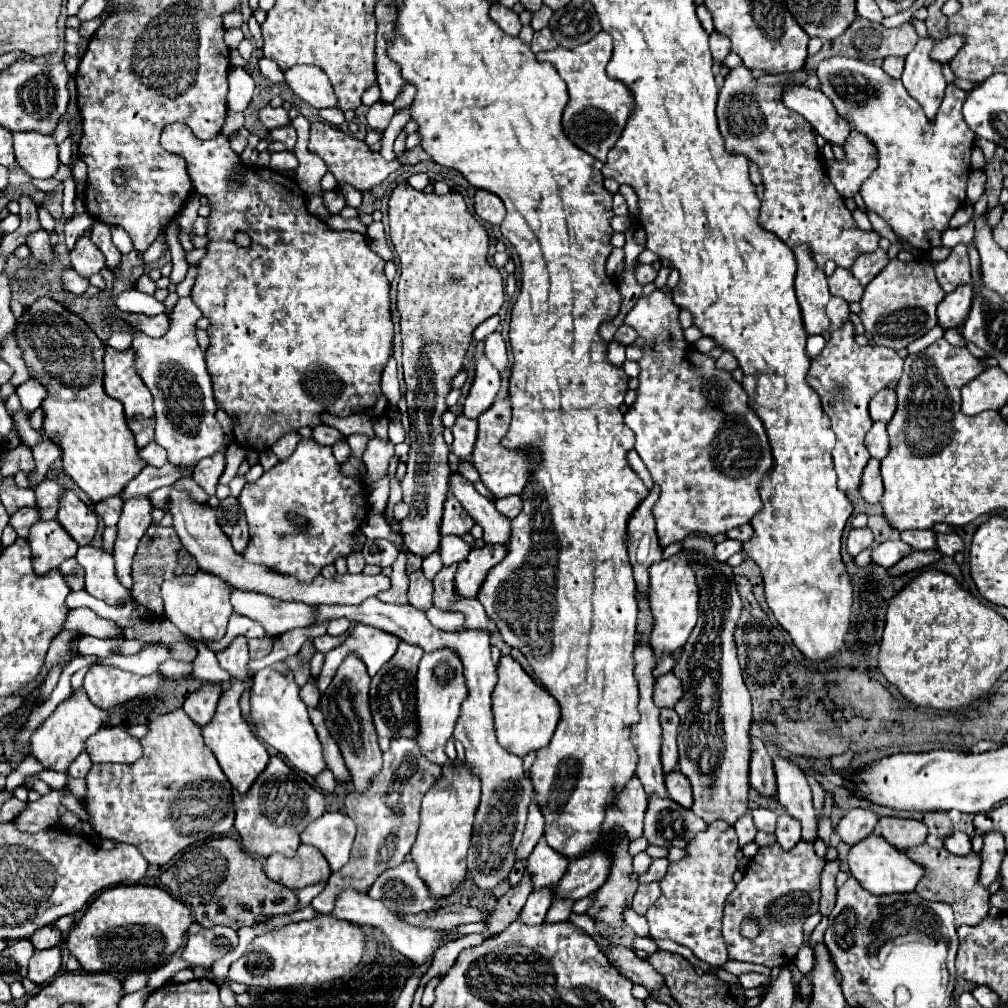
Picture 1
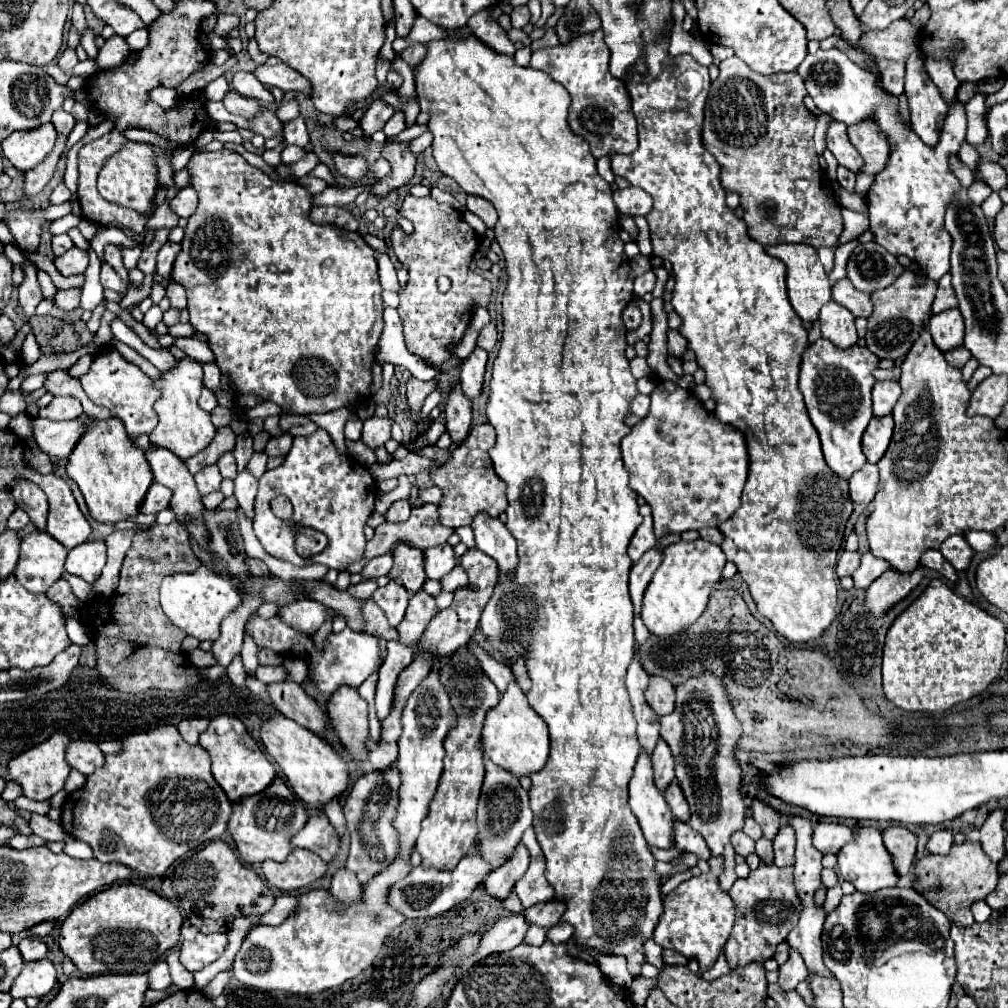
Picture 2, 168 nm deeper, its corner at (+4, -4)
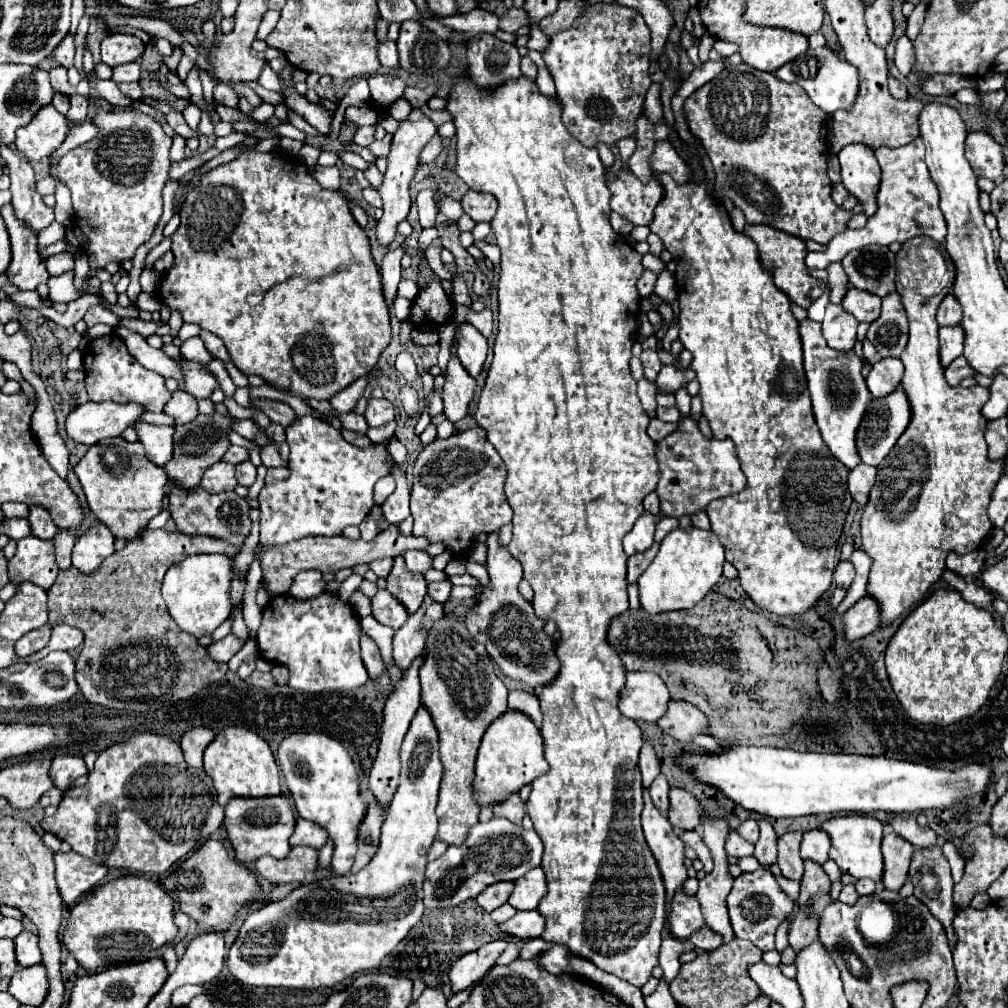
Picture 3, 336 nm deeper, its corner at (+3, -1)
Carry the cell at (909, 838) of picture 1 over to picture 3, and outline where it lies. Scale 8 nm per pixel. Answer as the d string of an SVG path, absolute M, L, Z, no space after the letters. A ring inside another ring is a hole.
M888 831L882 839L882 855L884 855L884 877L882 883L890 891L898 891L908 877L908 865L912 861L914 845L904 841L900 835Z

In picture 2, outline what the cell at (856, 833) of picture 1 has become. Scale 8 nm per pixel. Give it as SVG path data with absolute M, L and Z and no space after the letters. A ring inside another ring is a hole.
M823 822L813 830L813 846L821 854L837 854L839 848L843 848L843 844L847 844L847 840L851 840L851 836L855 836L851 826Z

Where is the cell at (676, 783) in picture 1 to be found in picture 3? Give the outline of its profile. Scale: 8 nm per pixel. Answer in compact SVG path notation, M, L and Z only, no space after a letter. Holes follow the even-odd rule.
M670 789L670 809L668 819L676 831L694 829L700 823L700 803L686 789Z

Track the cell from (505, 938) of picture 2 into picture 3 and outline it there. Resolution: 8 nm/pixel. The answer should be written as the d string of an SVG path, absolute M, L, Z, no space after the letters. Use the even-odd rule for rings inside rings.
M496 939L496 941L490 941L490 943L482 945L480 949L472 951L472 953L466 953L464 957L460 957L450 969L452 989L454 991L464 991L472 983L480 981L486 975L486 971L496 963L496 959L506 949L506 945L508 945L508 941Z

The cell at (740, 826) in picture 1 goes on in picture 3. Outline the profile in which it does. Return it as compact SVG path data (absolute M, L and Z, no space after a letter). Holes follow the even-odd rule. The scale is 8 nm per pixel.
M730 831L728 839L726 839L726 851L730 857L746 857L746 855L752 855L754 853L754 845L744 841L736 831Z

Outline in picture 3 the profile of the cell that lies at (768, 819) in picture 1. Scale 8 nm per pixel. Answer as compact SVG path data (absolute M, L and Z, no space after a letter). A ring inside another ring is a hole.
M754 819L744 821L736 831L738 831L746 841L750 841L750 843L756 843L756 841L758 841L758 823L756 823Z

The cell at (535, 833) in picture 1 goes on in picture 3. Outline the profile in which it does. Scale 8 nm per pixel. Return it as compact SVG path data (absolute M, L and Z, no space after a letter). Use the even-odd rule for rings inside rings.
M500 881L500 883L490 885L488 889L484 889L484 891L476 897L476 901L478 901L478 905L480 905L482 909L486 909L486 911L490 913L490 911L494 911L496 907L500 907L500 905L504 905L504 903L508 901L512 889L514 889L514 881L506 881L506 883Z

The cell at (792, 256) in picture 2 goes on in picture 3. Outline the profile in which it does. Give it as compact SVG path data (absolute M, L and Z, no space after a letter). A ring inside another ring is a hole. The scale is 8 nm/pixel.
M752 225L752 227L746 227L744 231L758 245L760 261L764 261L766 267L772 267L776 287L782 289L790 297L792 303L808 309L824 293L824 287L826 287L824 281L820 281L820 279L816 279L808 273L808 267L804 263L804 257L808 253L808 249L806 249L806 243L802 239L792 237L788 233L780 233L778 229L772 229L768 225Z

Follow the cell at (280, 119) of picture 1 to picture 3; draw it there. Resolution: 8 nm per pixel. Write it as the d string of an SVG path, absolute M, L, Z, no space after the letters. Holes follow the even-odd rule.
M218 83L216 89L214 89L214 99L226 107L238 107L238 97L236 97L236 91L226 85L226 83Z

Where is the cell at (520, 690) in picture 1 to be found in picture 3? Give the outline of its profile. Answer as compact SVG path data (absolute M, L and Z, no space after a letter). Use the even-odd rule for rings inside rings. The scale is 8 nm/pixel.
M516 711L502 713L494 725L490 725L482 737L476 761L476 793L482 807L504 801L510 793L520 791L522 785L532 783L536 777L548 771L544 757L544 739L540 729L532 725L532 719Z

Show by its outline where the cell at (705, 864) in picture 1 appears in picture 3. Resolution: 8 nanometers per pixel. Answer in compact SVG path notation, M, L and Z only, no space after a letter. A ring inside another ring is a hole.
M680 887L674 893L674 899L670 903L668 911L668 931L674 939L688 939L694 931L706 927L700 903L696 901L696 895L688 895L684 887Z

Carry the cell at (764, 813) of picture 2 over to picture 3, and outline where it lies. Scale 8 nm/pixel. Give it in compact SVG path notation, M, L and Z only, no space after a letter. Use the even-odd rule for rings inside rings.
M760 819L758 825L760 825L760 839L758 839L758 843L756 843L754 857L756 857L764 867L768 867L768 865L776 863L776 851L778 851L776 841L778 841L778 837L776 837L776 831L774 831L774 827L772 827L770 821Z

